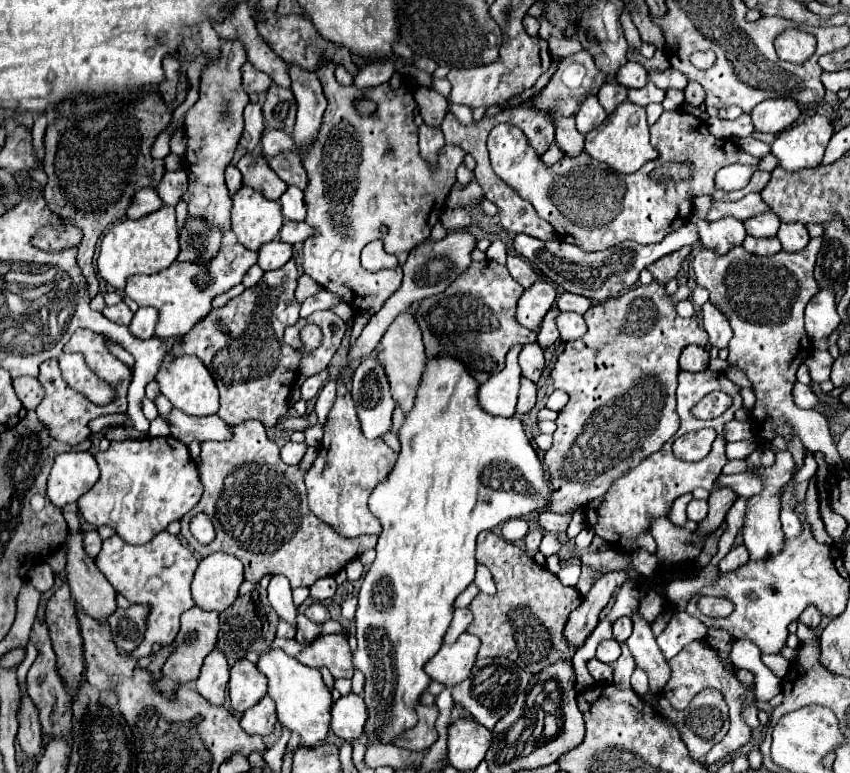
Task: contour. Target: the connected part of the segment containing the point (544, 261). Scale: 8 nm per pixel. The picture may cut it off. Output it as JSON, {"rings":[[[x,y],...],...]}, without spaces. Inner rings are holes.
{"rings":[[[688,223],[688,225],[682,225],[680,229],[668,233],[660,243],[654,243],[654,245],[638,245],[634,241],[624,241],[620,245],[614,245],[606,251],[596,251],[596,253],[584,253],[576,245],[564,243],[560,239],[544,243],[530,235],[516,235],[512,241],[512,247],[518,255],[522,255],[530,263],[534,263],[548,279],[552,279],[564,291],[584,295],[592,303],[604,303],[606,299],[616,297],[618,293],[622,293],[626,289],[632,289],[638,283],[644,267],[648,267],[650,263],[658,261],[660,257],[664,257],[676,249],[682,249],[684,245],[694,245],[696,241],[698,241],[698,233],[696,233],[694,225]]]}

